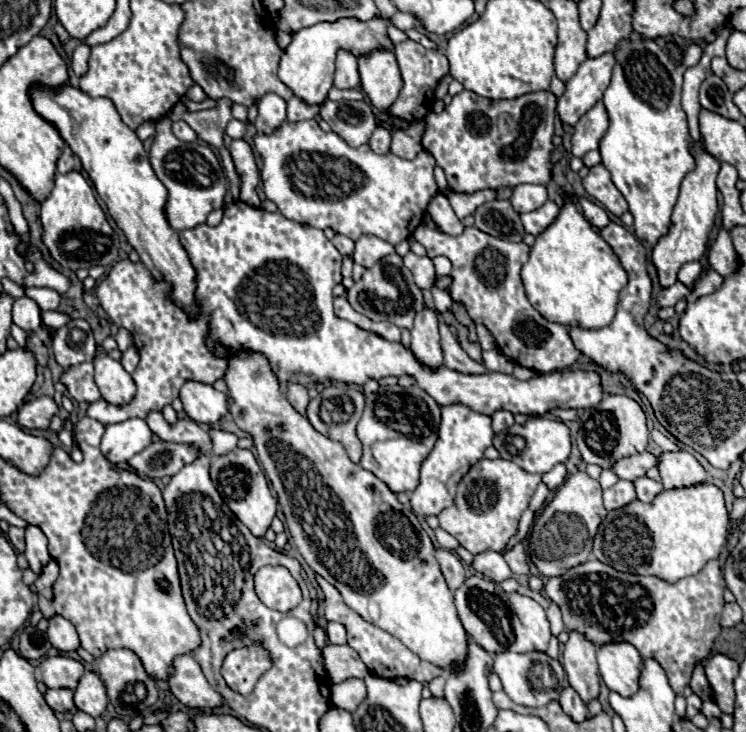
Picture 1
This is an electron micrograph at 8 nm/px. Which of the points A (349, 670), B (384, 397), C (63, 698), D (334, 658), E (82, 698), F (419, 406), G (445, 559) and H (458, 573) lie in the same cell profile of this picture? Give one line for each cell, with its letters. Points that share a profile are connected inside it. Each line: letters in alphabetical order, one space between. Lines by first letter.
A D
B F
C
E
G H

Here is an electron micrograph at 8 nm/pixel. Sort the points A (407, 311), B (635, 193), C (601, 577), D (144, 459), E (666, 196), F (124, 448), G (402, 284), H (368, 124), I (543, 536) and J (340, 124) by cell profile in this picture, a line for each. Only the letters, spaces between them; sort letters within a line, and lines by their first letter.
A G
B E
C
D
F
H J
I

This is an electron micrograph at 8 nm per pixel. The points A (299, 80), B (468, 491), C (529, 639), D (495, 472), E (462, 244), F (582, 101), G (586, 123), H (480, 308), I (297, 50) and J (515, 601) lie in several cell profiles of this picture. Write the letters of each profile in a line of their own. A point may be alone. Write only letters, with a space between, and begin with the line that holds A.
A I
B D
C J
E H
F
G

